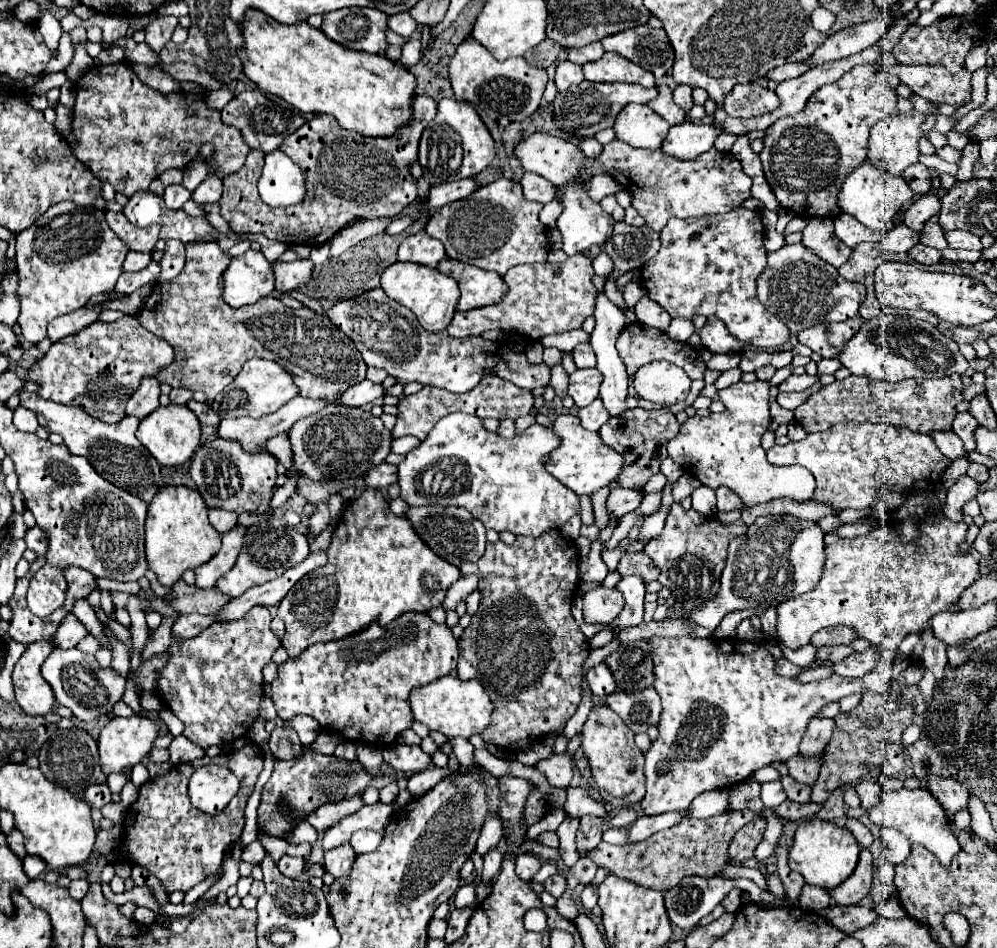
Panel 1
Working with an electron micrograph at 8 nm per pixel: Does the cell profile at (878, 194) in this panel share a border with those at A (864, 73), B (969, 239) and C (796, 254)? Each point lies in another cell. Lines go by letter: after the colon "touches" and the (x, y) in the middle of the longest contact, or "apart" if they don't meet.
A: touches (842, 186)
B: apart
C: apart

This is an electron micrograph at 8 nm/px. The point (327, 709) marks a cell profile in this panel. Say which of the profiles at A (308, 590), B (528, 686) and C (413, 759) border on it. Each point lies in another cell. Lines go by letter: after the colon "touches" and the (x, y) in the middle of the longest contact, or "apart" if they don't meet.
A: touches (359, 633)
B: touches (458, 655)
C: touches (390, 745)

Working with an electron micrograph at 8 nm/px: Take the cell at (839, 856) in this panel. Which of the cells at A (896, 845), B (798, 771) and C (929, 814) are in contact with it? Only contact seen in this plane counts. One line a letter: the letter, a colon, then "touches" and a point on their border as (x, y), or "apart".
A: apart
B: apart
C: apart

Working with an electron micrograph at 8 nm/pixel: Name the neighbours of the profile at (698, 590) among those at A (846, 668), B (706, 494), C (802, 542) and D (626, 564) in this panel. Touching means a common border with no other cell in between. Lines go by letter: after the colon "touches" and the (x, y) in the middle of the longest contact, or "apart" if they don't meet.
A: apart
B: touches (702, 513)
C: touches (719, 576)
D: touches (654, 563)

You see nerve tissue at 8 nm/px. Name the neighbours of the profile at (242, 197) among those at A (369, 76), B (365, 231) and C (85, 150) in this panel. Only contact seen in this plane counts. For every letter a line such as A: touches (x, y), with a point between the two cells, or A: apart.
A: touches (367, 135)
B: touches (357, 221)
C: touches (239, 169)

